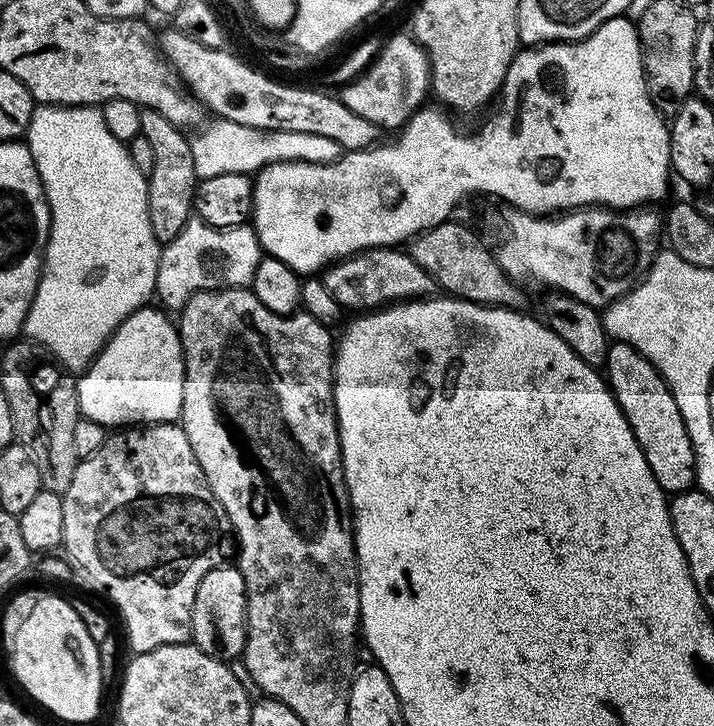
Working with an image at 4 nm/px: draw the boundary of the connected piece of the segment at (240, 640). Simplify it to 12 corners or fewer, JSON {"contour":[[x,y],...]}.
{"contour":[[226,563],[198,582],[192,639],[231,662],[246,646],[246,582]]}

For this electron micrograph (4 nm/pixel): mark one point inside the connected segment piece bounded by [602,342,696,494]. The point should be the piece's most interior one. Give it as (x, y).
(643, 396)

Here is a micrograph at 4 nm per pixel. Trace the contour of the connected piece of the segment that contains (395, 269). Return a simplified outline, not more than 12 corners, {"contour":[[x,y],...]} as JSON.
{"contour":[[399,247],[368,248],[323,269],[341,309],[360,314],[433,295]]}

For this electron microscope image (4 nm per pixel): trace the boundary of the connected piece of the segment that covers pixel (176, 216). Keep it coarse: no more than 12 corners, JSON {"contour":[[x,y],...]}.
{"contour":[[143,109],[150,230],[165,246],[194,216],[195,154],[185,129]]}

